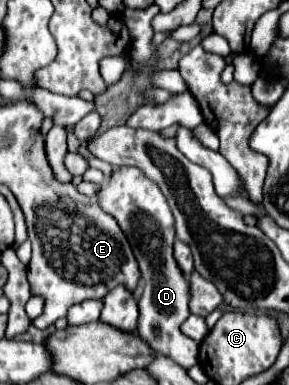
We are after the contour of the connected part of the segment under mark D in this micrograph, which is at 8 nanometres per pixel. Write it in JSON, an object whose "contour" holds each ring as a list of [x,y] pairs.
{"contour":[[[120,167],[112,173],[110,183],[106,183],[98,193],[98,203],[108,211],[128,237],[136,261],[142,273],[142,301],[140,301],[140,321],[138,335],[150,343],[150,347],[160,349],[162,355],[170,357],[184,369],[198,363],[198,343],[186,337],[180,327],[188,319],[188,277],[180,271],[174,259],[174,215],[158,189],[144,173],[136,167]]]}

